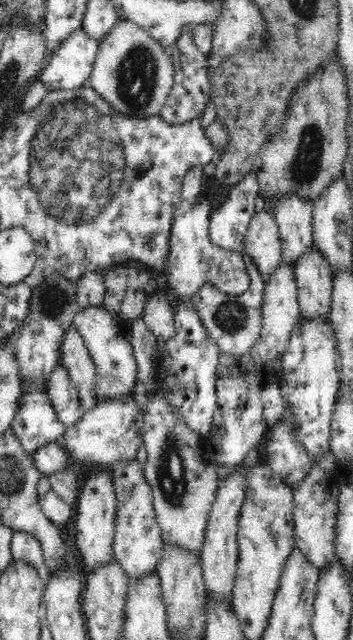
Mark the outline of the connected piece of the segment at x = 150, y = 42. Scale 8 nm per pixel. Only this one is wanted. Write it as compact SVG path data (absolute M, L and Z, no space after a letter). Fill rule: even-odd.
M119 16L109 35L99 42L95 60L88 84L117 112L144 118L162 111L173 88L175 71L171 56L150 33Z

